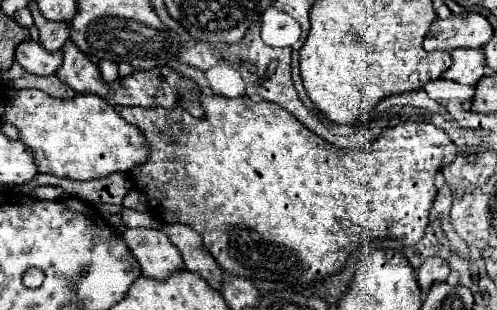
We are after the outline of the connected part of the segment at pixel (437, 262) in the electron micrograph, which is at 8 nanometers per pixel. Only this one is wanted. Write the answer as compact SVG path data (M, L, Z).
M431 256L429 260L425 260L425 264L421 264L421 268L417 268L417 282L423 292L427 292L429 286L437 280L445 282L447 276L449 276L449 264L439 256Z

